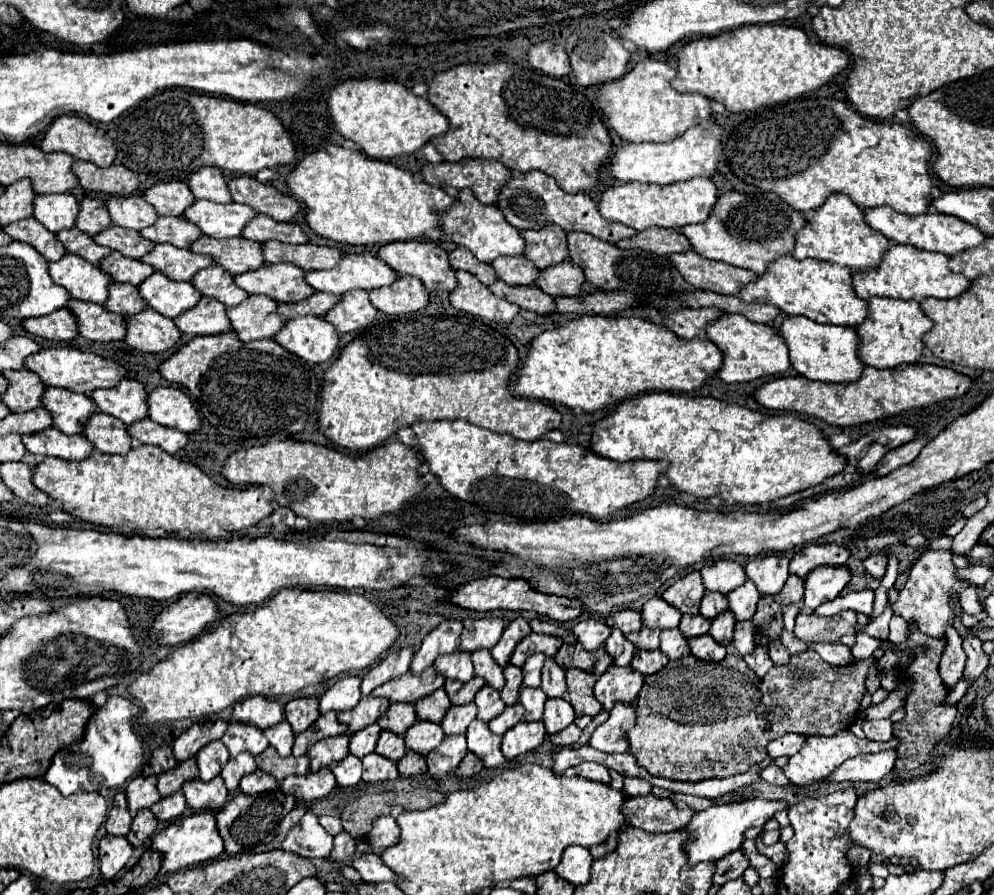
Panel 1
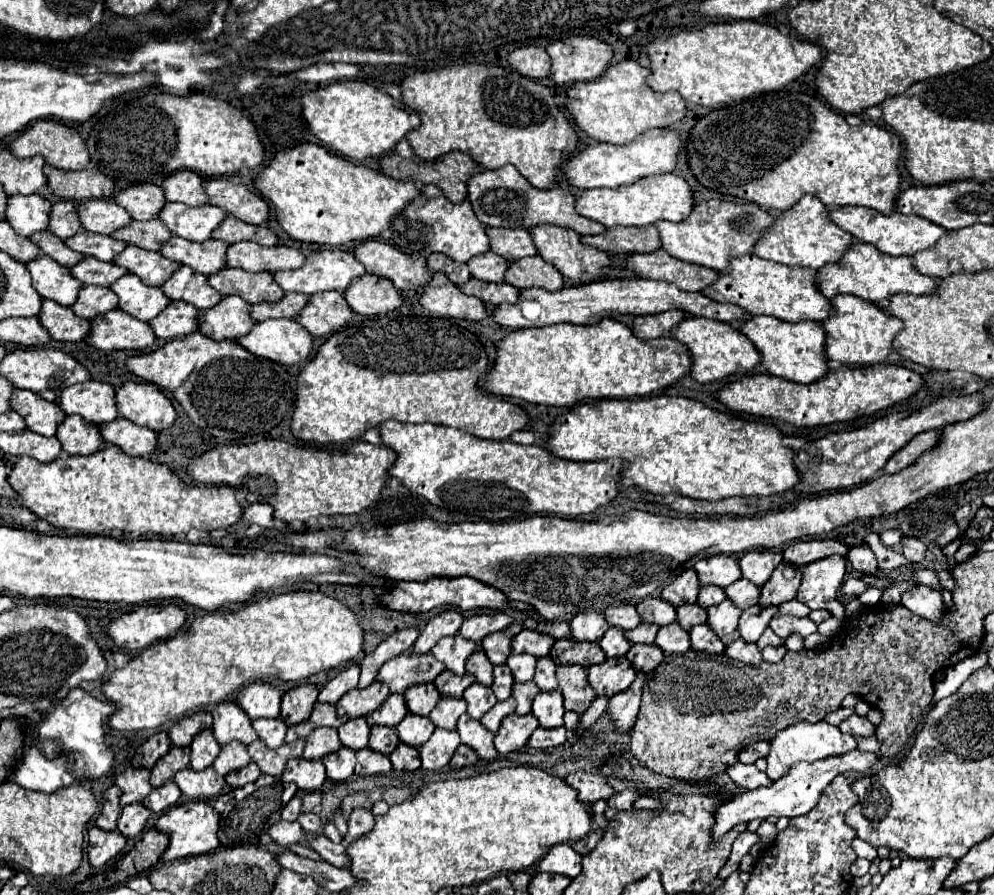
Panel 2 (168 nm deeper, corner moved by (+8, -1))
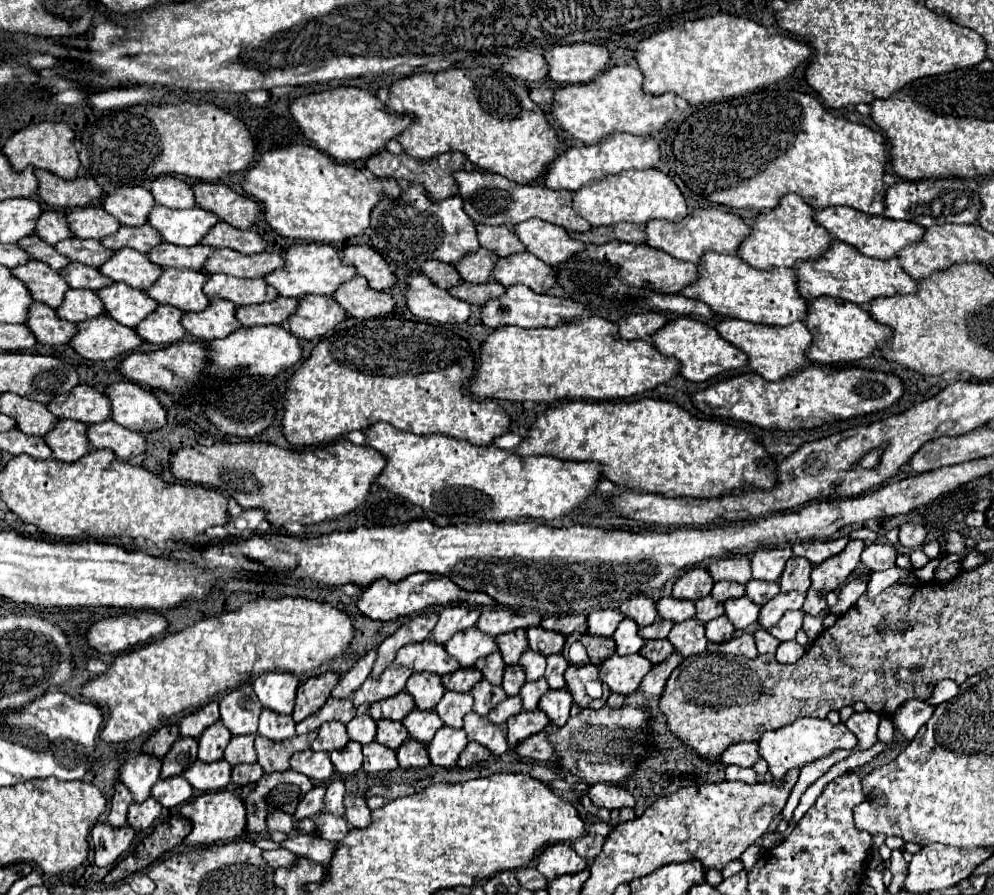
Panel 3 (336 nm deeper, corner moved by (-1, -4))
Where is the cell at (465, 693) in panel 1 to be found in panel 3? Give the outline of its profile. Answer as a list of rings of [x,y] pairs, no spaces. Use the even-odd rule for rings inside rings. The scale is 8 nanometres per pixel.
[[[460,668],[452,674],[442,676],[442,684],[446,690],[468,694],[476,682],[482,680],[482,674],[476,668]]]

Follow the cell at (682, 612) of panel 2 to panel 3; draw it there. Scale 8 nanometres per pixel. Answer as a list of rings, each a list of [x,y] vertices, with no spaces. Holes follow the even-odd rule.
[[[706,596],[696,602],[696,620],[702,624],[706,624],[722,614],[724,614],[724,606],[720,602],[714,602],[712,596]]]

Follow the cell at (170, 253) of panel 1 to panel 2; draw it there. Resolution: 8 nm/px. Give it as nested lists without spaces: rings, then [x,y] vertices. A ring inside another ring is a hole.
[[[127,245],[113,259],[113,263],[119,267],[125,267],[129,273],[137,275],[145,285],[151,285],[151,287],[161,287],[179,267],[175,261],[161,257],[157,251],[145,251],[133,245]]]

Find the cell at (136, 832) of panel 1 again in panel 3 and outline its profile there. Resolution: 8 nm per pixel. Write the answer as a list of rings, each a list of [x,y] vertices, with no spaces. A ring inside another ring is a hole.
[[[152,796],[140,804],[134,802],[128,808],[128,824],[134,830],[148,830],[152,826],[152,822],[160,816],[160,810],[162,810],[162,806]]]

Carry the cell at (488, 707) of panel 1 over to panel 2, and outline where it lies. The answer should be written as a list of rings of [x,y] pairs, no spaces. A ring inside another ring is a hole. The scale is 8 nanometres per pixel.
[[[481,683],[469,685],[469,689],[465,689],[463,693],[463,699],[467,701],[467,713],[473,719],[481,719],[497,703],[497,697],[493,697],[491,687],[485,687]]]

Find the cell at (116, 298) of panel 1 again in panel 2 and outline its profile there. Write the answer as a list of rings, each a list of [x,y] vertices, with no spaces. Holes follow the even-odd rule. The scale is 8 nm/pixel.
[[[83,285],[71,311],[81,319],[93,319],[115,307],[117,307],[117,299],[113,299],[111,289],[97,285]]]

